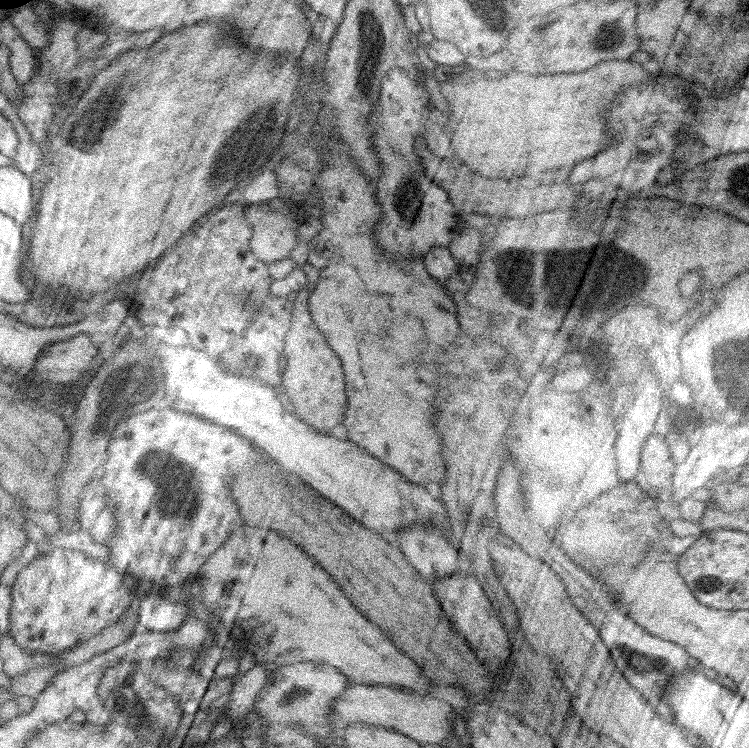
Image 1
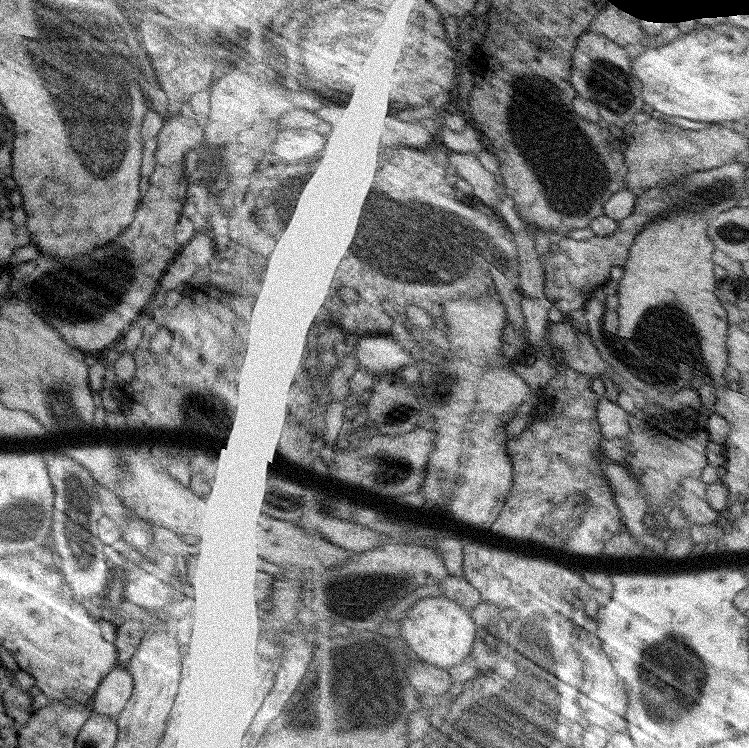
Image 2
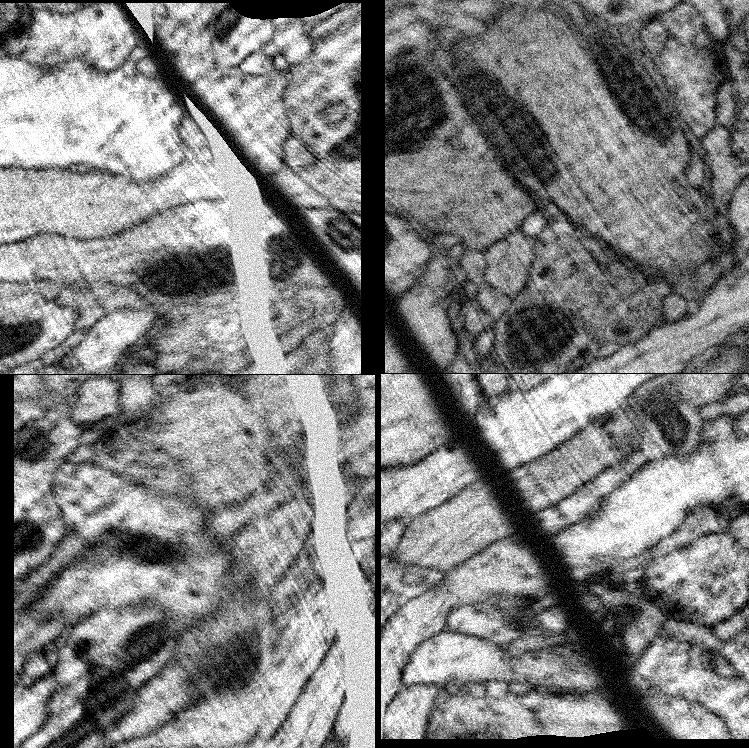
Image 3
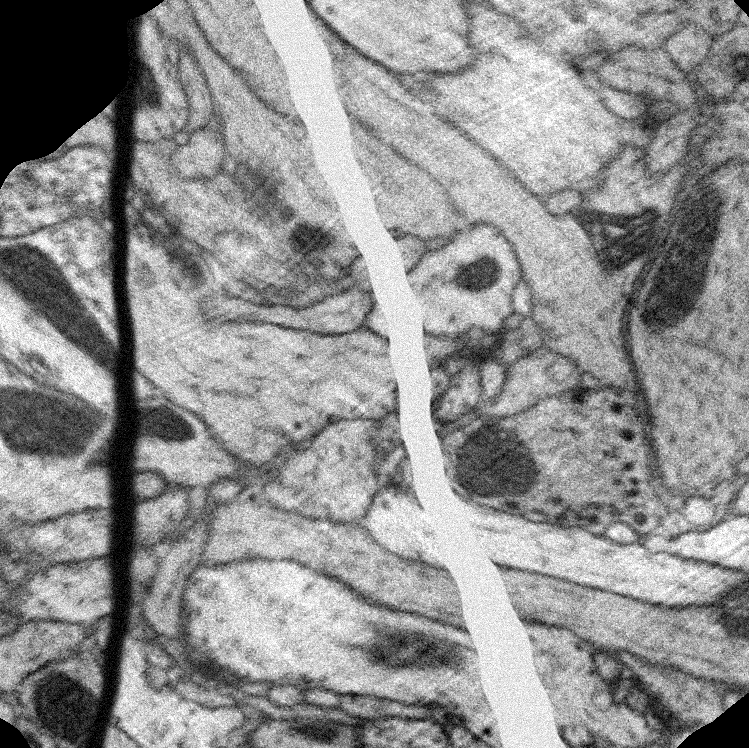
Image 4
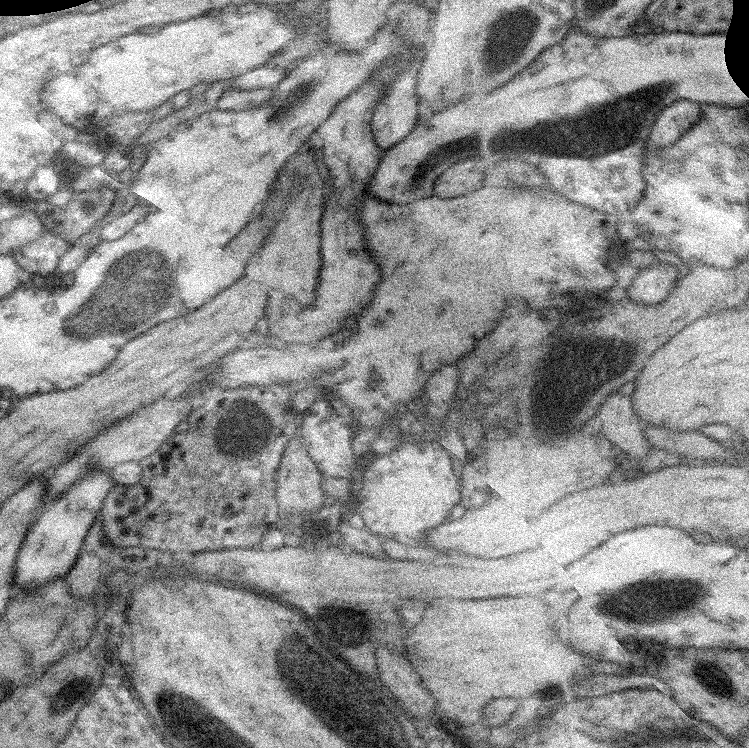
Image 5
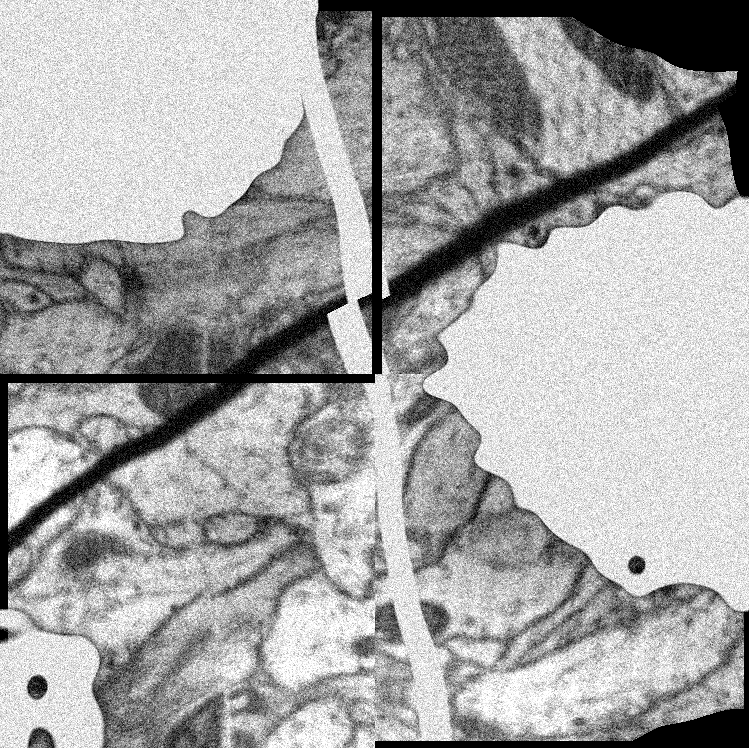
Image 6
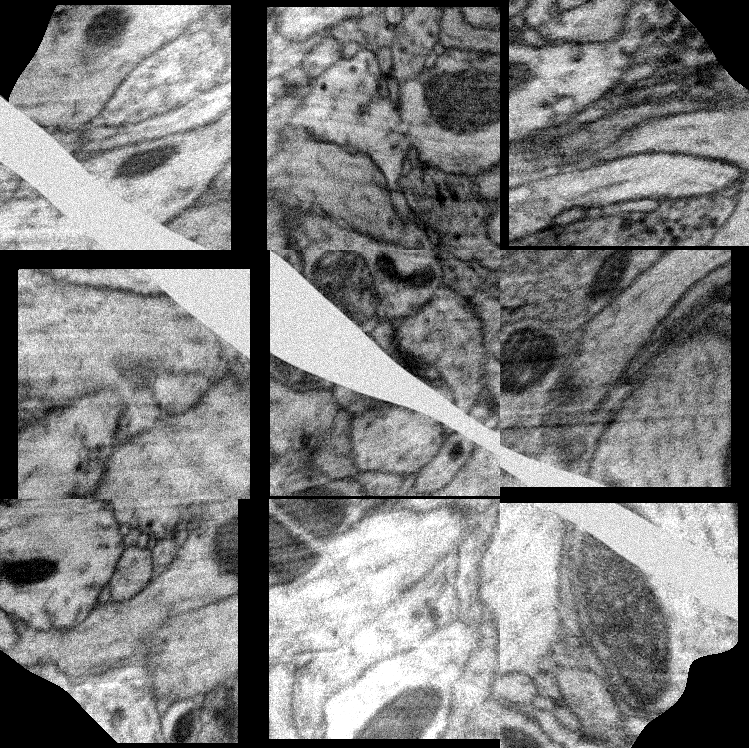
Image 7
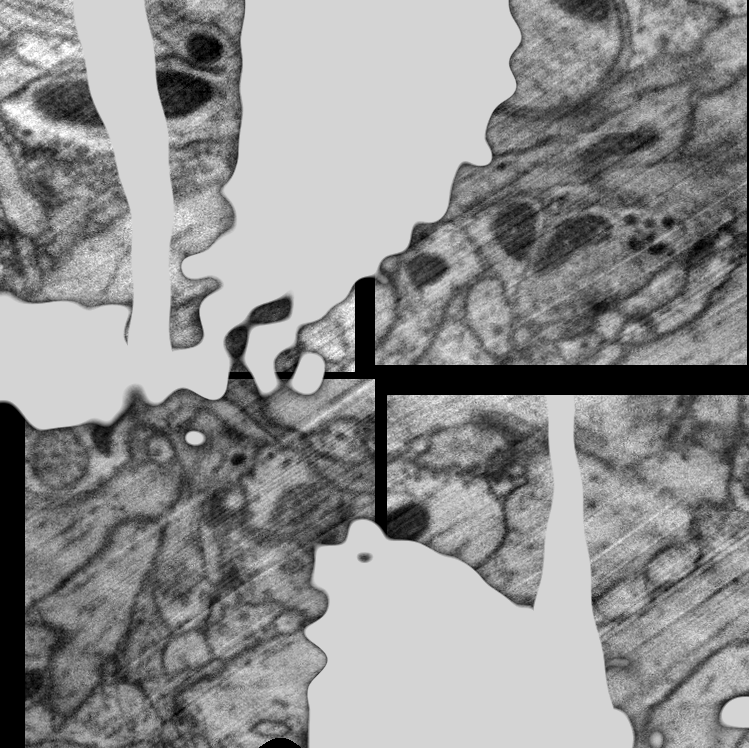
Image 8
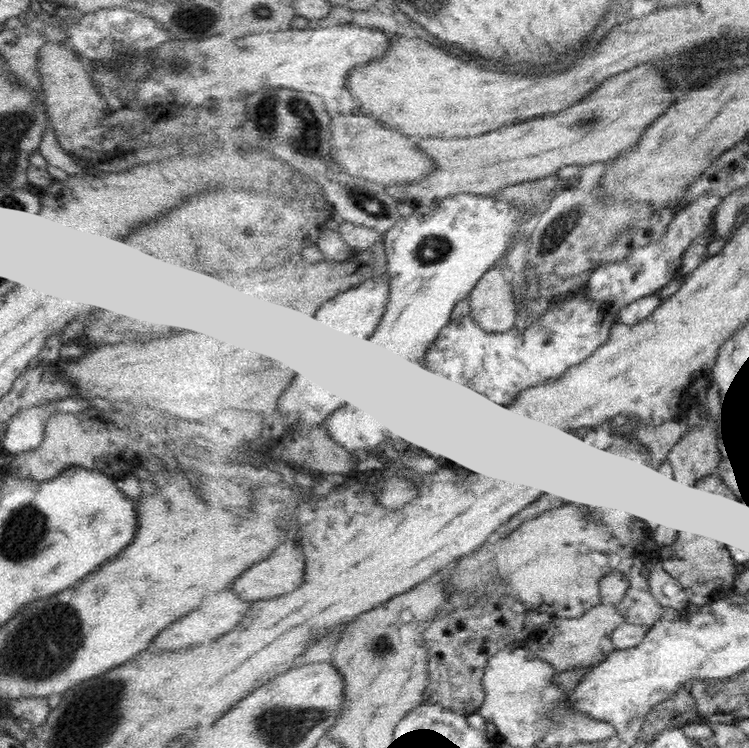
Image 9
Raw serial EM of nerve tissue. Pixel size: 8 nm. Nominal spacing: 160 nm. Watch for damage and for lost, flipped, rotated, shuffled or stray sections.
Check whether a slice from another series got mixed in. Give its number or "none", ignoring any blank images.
2

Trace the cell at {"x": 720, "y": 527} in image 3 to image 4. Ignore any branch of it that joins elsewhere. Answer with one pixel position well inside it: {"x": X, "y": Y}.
{"x": 370, "y": 708}

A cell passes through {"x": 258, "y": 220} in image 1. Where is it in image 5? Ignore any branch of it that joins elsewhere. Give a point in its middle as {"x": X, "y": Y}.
{"x": 296, "y": 488}

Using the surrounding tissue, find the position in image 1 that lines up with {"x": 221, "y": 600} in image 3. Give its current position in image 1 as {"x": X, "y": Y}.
{"x": 573, "y": 622}

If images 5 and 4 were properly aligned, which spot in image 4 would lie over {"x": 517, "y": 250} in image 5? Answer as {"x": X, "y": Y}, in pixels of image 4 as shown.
{"x": 152, "y": 298}

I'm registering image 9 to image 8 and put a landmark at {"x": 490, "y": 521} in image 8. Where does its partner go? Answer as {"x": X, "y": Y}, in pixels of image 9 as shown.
{"x": 106, "y": 522}

